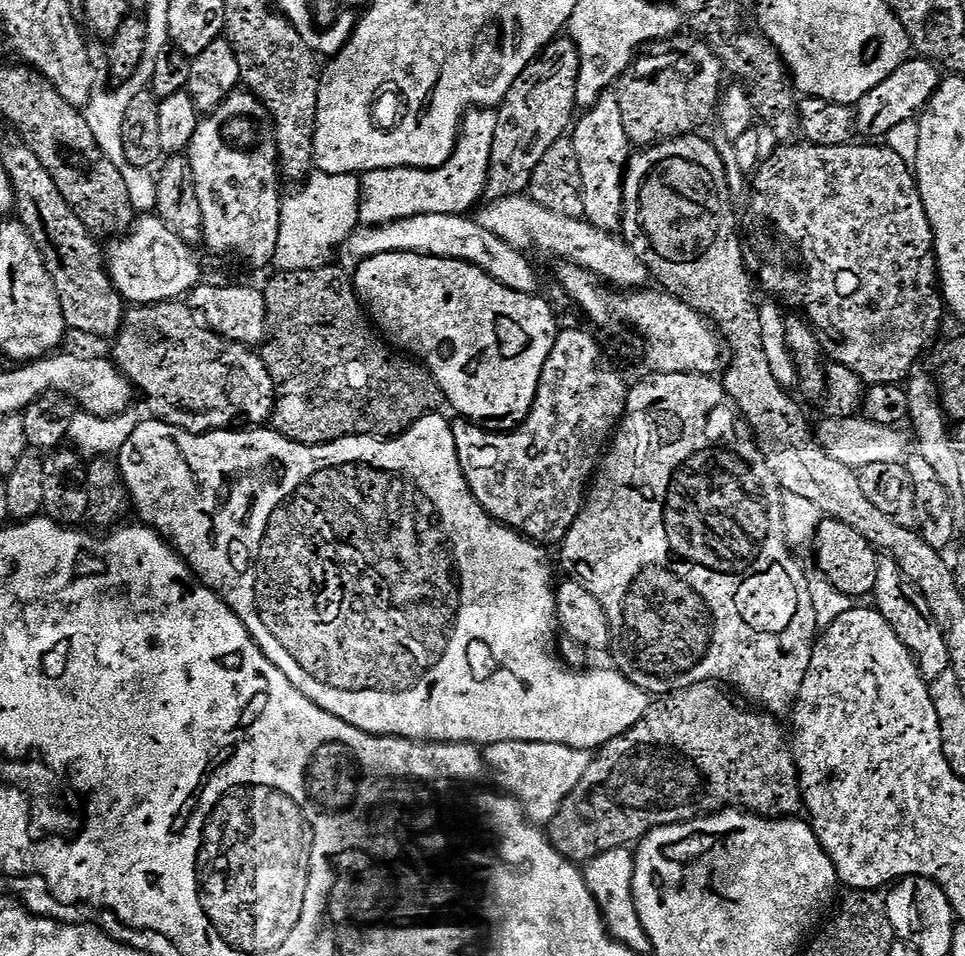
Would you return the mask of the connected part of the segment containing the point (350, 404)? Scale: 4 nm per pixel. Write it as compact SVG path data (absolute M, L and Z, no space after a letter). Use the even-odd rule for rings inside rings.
M321 266L317 268L298 269L296 271L280 270L275 274L277 276L274 277L268 285L263 285L262 288L265 298L265 336L263 343L260 344L258 348L258 355L260 359L263 360L266 370L270 374L272 385L276 388L274 411L270 417L271 427L275 429L275 431L285 436L290 442L310 445L329 444L332 440L341 440L347 436L395 438L407 432L408 429L411 428L413 424L418 423L423 416L437 411L436 403L441 403L442 397L440 395L440 387L436 384L436 380L428 373L427 368L421 366L415 359L405 358L403 355L397 354L377 335L373 325L370 323L369 317L366 315L365 309L358 303L354 280L349 273L347 276L340 268Z

